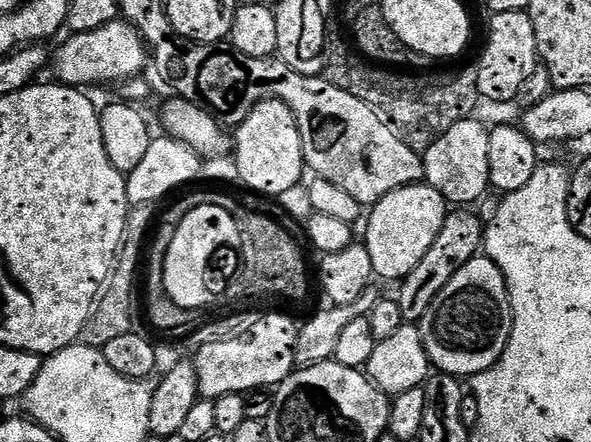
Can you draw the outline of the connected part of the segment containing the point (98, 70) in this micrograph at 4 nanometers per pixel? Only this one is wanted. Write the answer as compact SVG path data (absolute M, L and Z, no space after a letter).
M123 19L111 21L106 27L98 27L98 31L72 33L69 38L69 41L57 53L56 50L54 53L54 69L56 65L55 80L65 85L88 87L84 85L104 85L107 81L117 81L117 83L131 81L143 74L140 72L143 71L144 64L147 66L150 61L150 50L144 38L141 37L134 26L129 25Z

